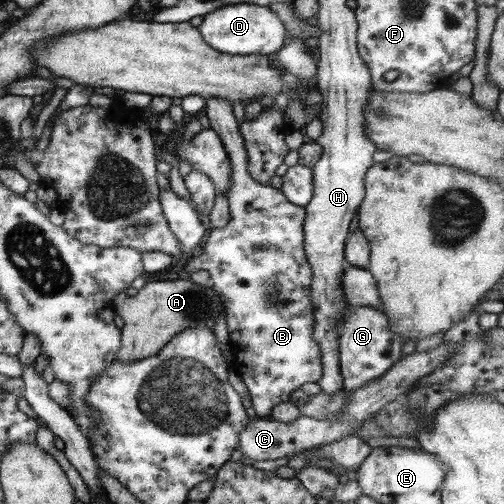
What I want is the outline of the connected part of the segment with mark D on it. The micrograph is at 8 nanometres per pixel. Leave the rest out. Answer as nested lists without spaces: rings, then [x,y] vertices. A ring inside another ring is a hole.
[[[228,4],[204,15],[198,26],[203,39],[216,50],[232,55],[268,55],[279,51],[286,38],[282,20],[267,6]]]

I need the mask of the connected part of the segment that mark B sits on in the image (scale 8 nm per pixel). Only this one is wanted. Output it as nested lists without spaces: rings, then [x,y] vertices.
[[[208,97],[202,115],[208,117],[210,129],[219,134],[231,162],[231,186],[227,192],[230,222],[222,229],[210,230],[202,254],[182,262],[181,267],[189,275],[197,270],[208,270],[214,284],[212,288],[219,294],[227,314],[229,346],[233,354],[230,367],[246,384],[257,418],[266,418],[274,406],[289,401],[292,391],[307,382],[319,382],[323,375],[321,348],[312,334],[315,327],[311,299],[313,272],[307,261],[302,228],[306,210],[290,202],[280,189],[260,184],[248,174],[248,155],[231,104],[220,97]]]

